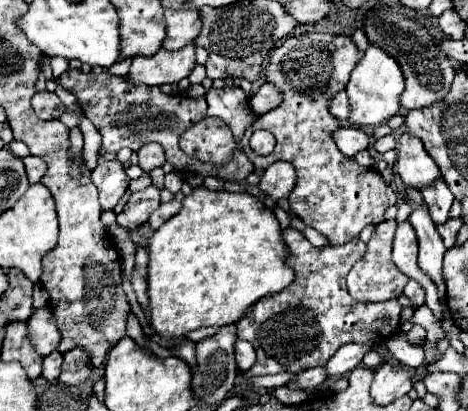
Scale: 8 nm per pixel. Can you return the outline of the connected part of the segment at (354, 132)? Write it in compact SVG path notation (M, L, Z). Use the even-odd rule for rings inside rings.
M349 126L349 128L339 128L335 134L333 134L333 138L335 138L335 144L337 144L337 148L345 154L345 156L355 156L357 152L361 152L361 150L367 150L367 146L369 146L369 136L361 130L361 128L353 128L353 126Z

